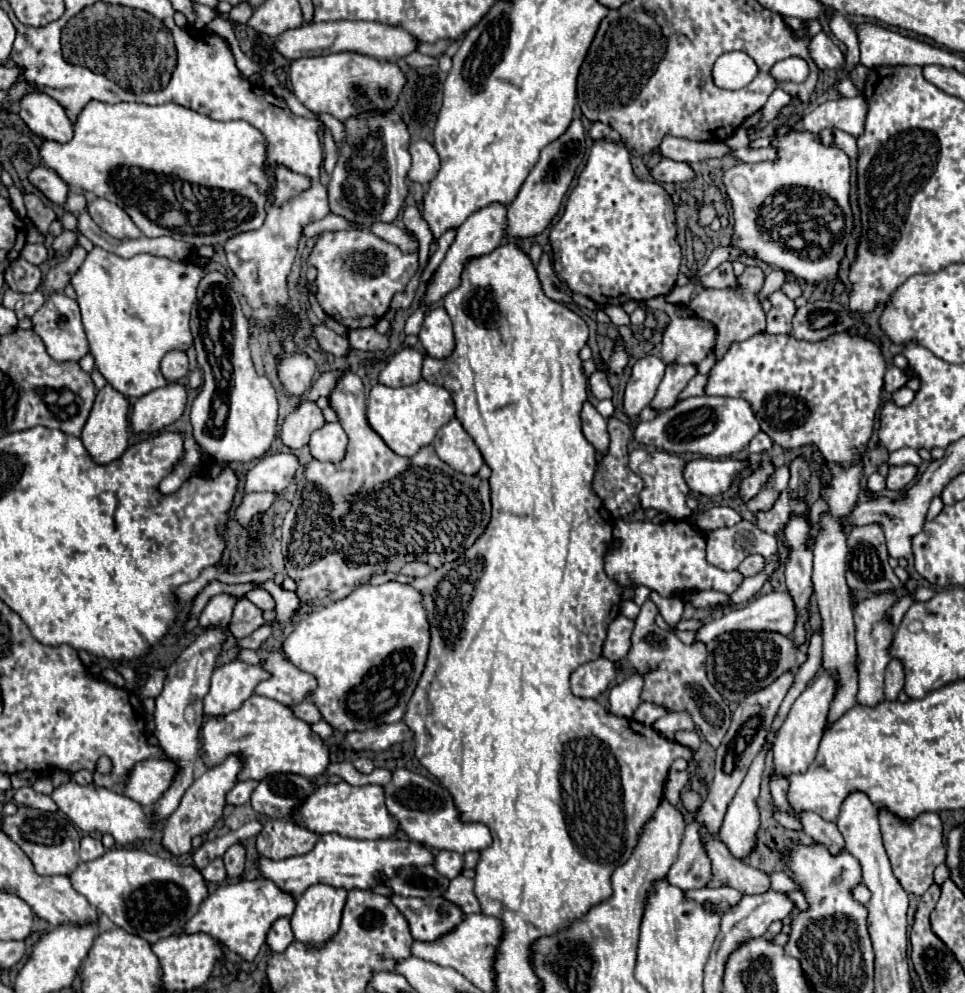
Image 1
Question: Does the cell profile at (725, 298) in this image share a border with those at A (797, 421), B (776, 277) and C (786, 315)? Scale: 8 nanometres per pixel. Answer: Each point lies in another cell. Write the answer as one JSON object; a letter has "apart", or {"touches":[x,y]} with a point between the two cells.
{"A":{"touches":[739,341]},"B":{"touches":[760,289]},"C":{"touches":[766,322]}}

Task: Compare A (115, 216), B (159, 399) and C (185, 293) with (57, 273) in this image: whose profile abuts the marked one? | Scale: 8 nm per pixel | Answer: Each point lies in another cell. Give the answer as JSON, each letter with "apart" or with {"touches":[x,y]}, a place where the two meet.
{"A":"apart","B":"apart","C":{"touches":[79,268]}}

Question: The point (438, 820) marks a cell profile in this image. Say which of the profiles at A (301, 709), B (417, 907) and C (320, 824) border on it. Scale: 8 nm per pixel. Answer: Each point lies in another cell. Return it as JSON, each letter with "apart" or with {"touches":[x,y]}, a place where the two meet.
{"A":"apart","B":"apart","C":{"touches":[387,808]}}

